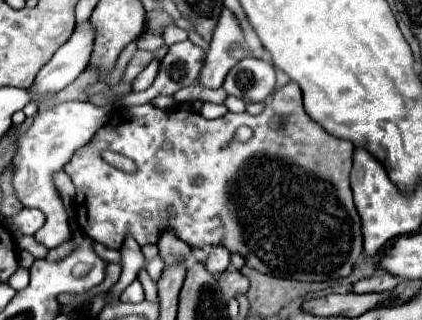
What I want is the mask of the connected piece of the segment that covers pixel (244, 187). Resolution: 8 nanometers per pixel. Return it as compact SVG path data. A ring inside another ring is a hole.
M295 82L285 84L283 88L275 90L273 100L267 102L265 110L259 116L251 116L247 112L243 114L225 114L223 118L217 120L207 120L197 112L187 112L187 110L161 110L155 108L151 102L149 104L141 104L141 106L127 106L127 108L113 108L109 122L99 128L99 132L91 138L89 144L85 144L81 150L77 150L73 154L73 158L67 162L67 174L71 176L75 188L77 188L77 196L75 196L75 218L79 228L93 238L95 242L101 242L107 248L119 250L123 244L125 234L131 234L139 246L145 244L157 244L159 236L163 232L173 232L179 240L183 240L185 244L189 244L191 248L203 248L203 246L213 246L213 244L221 244L231 252L241 254L247 260L247 266L263 272L263 274L273 274L277 278L289 278L289 280L299 280L299 282L327 282L327 280L339 280L339 278L347 278L353 270L355 260L361 256L363 252L363 238L361 238L361 220L357 216L355 204L353 204L353 196L351 196L351 186L349 186L349 172L351 172L351 164L353 164L353 150L355 146L347 140L339 140L339 138L331 138L317 122L313 122L305 110L303 110L303 102L301 102L301 88ZM239 126L249 126L253 130L253 136L247 142L237 142L233 140L235 130ZM97 150L115 150L127 158L131 158L137 164L137 170L133 174L127 174L123 170L117 170L113 166L109 166L99 154Z

